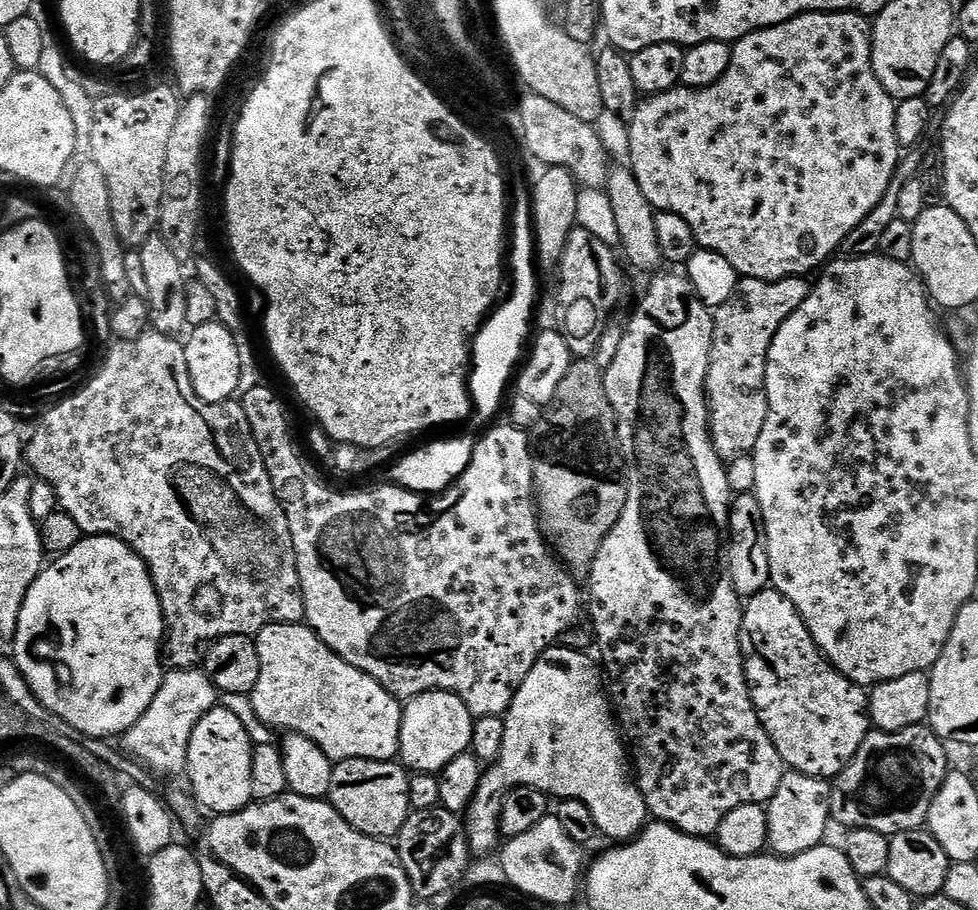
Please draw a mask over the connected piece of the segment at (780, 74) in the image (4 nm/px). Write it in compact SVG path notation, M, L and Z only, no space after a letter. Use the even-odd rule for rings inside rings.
M851 10L847 12L804 12L800 16L795 16L792 20L782 22L778 26L751 32L749 36L743 36L741 40L735 41L730 66L726 70L726 74L722 74L722 78L718 82L714 82L705 88L677 86L671 88L669 92L657 92L641 99L636 108L636 113L628 124L629 140L626 143L626 152L632 155L632 162L630 162L631 172L636 176L638 185L641 186L643 194L649 199L653 207L661 213L680 215L693 228L697 245L701 249L722 254L722 258L729 260L734 266L734 270L740 273L741 277L750 280L785 280L791 276L807 277L809 275L808 272L814 271L819 264L825 263L824 265L827 265L841 251L847 236L871 214L886 194L902 157L902 145L898 134L894 130L896 105L897 101L892 99L892 95L882 86L882 82L878 82L878 74L874 74L874 66L872 65L872 24L869 17Z

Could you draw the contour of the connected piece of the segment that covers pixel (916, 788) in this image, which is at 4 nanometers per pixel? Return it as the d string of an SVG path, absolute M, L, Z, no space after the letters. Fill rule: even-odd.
M915 724L897 732L869 731L858 754L840 771L832 784L832 820L840 823L844 830L865 828L878 830L878 834L894 837L899 832L919 832L927 825L930 806L938 798L938 790L948 777L948 752L931 727Z

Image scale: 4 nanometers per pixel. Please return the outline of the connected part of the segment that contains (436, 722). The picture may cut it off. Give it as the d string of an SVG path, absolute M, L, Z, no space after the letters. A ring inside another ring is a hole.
M423 692L404 704L402 726L398 734L396 751L404 769L413 776L434 776L439 778L442 770L472 747L472 726L474 718L453 692Z

